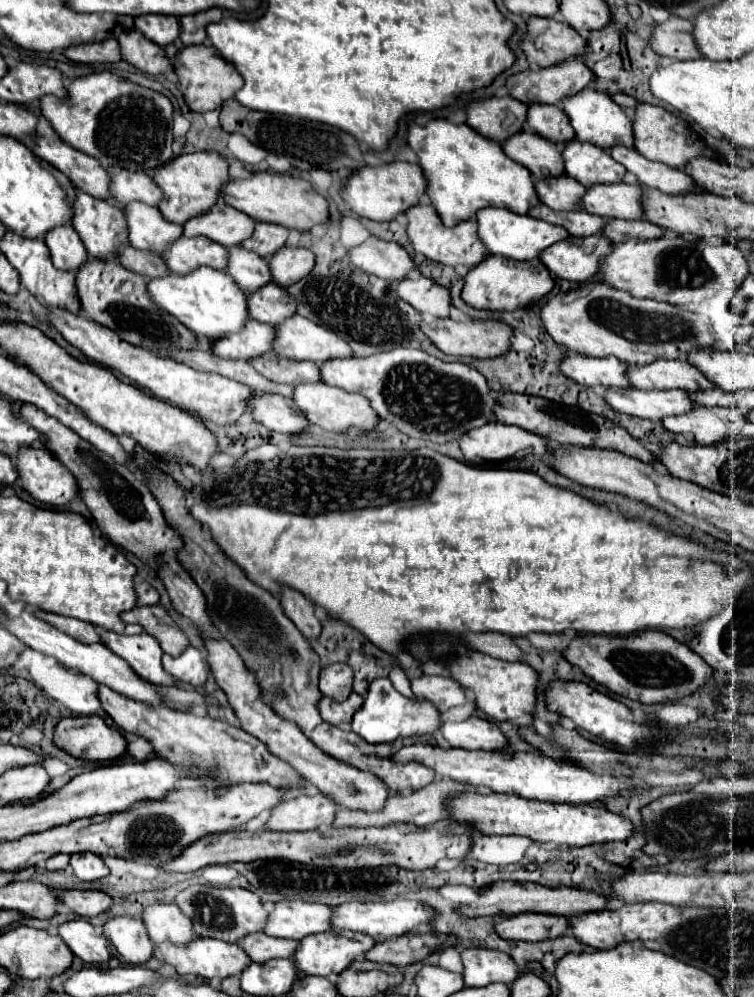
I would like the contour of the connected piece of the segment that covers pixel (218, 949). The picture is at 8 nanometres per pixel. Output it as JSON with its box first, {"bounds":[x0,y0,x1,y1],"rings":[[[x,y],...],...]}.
{"bounds":[154,939,250,981],"rings":[[[196,939],[184,947],[172,945],[172,943],[162,943],[162,945],[158,945],[154,955],[158,959],[166,961],[168,965],[172,965],[178,973],[194,973],[194,975],[206,977],[210,981],[222,981],[230,975],[238,975],[238,973],[242,973],[242,969],[246,969],[246,965],[250,965],[250,959],[246,957],[246,953],[242,953],[240,945],[226,943],[226,941],[214,941],[214,939]]]}

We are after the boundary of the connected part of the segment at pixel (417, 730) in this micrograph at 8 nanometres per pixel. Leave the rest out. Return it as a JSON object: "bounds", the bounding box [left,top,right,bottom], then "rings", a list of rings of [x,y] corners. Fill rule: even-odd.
{"bounds":[348,677,442,743],"rings":[[[388,677],[374,679],[366,693],[362,709],[354,715],[352,723],[348,725],[350,731],[364,737],[368,743],[392,743],[398,737],[416,737],[416,735],[434,735],[442,725],[438,709],[430,705],[430,701],[410,699],[398,693]]]}

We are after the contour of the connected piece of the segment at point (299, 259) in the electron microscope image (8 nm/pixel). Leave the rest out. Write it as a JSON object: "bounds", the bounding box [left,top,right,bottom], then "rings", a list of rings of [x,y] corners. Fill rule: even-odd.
{"bounds":[270,247,314,287],"rings":[[[284,247],[270,259],[270,271],[274,283],[282,287],[288,287],[294,281],[300,281],[302,277],[308,277],[312,269],[314,269],[314,253],[302,247],[298,249]]]}

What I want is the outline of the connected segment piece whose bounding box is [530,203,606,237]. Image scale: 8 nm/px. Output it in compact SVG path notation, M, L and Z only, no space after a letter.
M544 203L536 205L530 211L530 215L536 219L544 219L548 223L554 223L554 225L562 225L572 237L596 235L598 229L602 229L602 225L606 223L602 217L586 213L586 211L552 211Z

